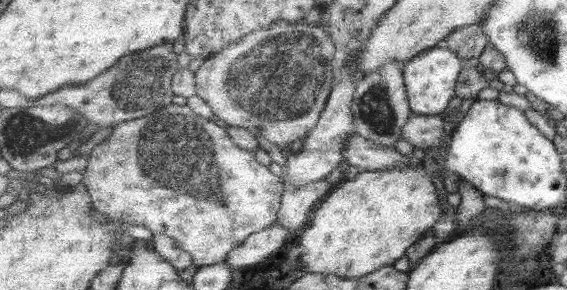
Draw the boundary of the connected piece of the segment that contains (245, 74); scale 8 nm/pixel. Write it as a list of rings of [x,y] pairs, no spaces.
[[[278,21],[270,29],[259,29],[256,32],[246,35],[243,39],[228,45],[221,53],[215,54],[206,60],[204,64],[197,70],[198,81],[198,95],[206,101],[220,118],[224,119],[226,123],[232,126],[246,127],[256,134],[256,136],[264,136],[270,142],[273,142],[285,152],[290,152],[294,142],[300,138],[306,138],[318,126],[321,121],[322,115],[329,105],[329,100],[335,84],[337,82],[337,71],[333,69],[332,62],[336,58],[337,43],[333,35],[329,31],[322,29],[318,24],[313,24],[306,21],[291,23],[290,21]]]

